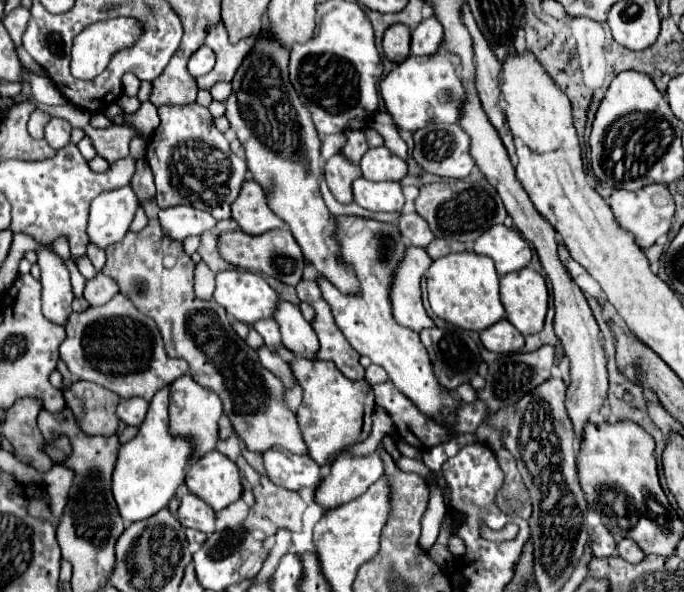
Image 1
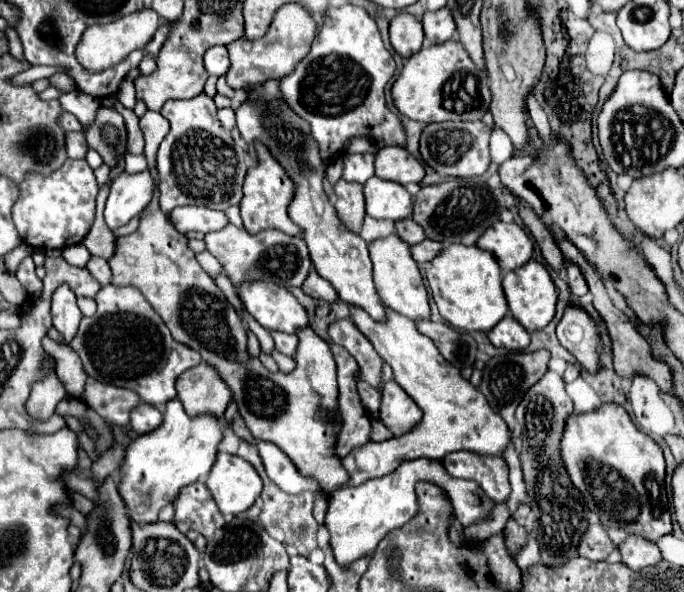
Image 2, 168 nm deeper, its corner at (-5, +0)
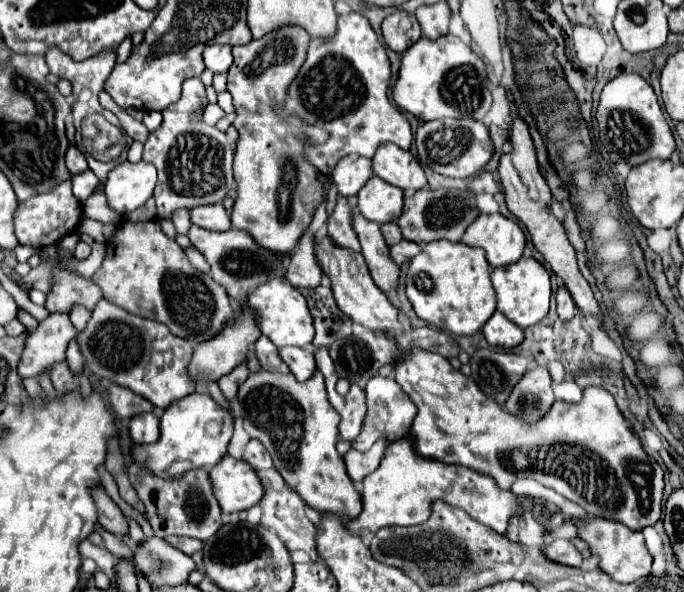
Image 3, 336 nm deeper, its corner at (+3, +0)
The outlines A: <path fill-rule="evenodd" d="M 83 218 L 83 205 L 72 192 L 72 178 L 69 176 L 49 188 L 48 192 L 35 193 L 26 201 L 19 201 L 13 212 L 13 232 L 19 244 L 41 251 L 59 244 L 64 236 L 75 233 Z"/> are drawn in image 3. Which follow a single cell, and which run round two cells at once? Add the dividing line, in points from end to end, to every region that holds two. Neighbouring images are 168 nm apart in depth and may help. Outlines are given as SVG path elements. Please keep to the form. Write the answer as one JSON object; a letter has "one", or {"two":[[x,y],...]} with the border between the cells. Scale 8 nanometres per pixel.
{"A":"one"}

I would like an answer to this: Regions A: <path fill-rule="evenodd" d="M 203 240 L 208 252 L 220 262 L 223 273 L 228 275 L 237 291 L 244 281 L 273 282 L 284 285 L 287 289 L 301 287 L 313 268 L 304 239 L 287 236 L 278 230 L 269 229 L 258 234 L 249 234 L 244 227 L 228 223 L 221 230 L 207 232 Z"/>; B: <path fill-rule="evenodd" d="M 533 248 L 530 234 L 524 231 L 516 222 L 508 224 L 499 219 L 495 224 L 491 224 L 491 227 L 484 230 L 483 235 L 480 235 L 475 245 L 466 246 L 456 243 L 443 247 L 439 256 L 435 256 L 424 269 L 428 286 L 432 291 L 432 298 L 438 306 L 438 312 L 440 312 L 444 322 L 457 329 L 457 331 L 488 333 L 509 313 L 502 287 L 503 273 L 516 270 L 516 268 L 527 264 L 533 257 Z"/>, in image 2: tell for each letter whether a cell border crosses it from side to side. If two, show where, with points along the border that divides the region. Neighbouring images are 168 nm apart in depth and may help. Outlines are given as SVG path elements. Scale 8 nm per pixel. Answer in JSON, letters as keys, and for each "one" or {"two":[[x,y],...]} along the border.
{"A":"one","B":{"two":[[474,245],[489,251],[503,272]]}}

